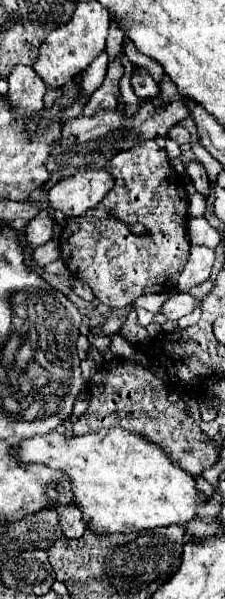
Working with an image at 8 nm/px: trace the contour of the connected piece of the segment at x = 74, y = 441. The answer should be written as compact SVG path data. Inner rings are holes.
M102 428L100 432L86 434L86 436L66 436L62 432L50 432L44 436L34 436L30 440L24 440L20 444L20 462L24 464L46 464L50 468L66 470L72 484L74 484L74 504L82 510L82 520L90 524L92 532L96 534L128 534L128 532L140 532L148 528L158 526L172 526L180 524L184 526L192 518L196 518L198 506L208 502L208 496L198 490L196 478L174 464L166 450L152 442L146 436L134 434L124 428Z

